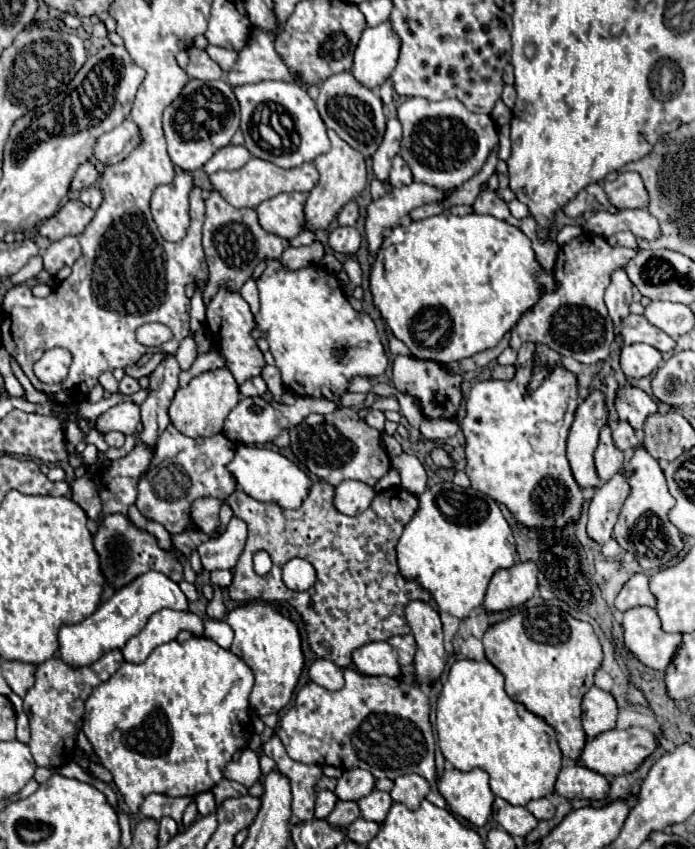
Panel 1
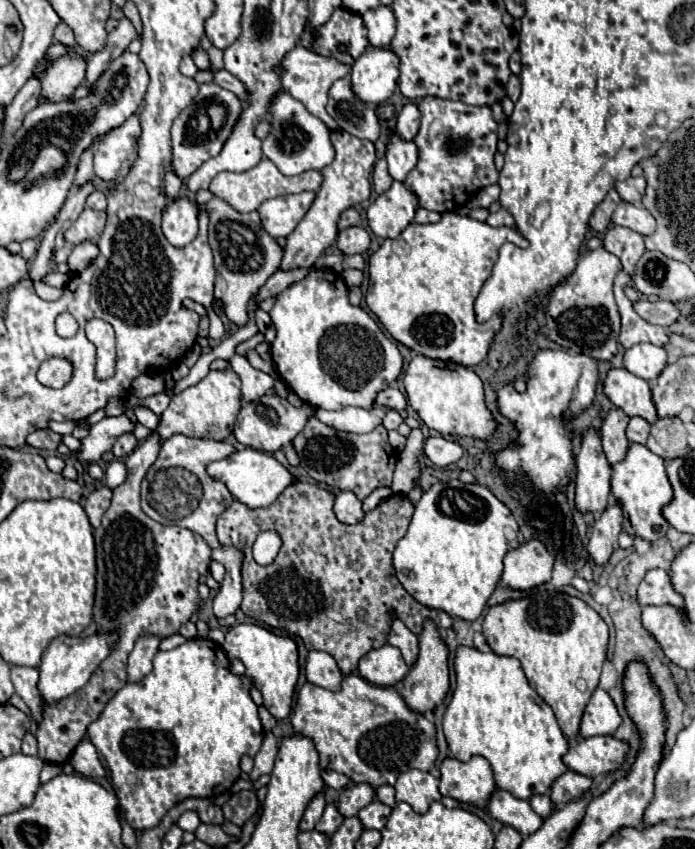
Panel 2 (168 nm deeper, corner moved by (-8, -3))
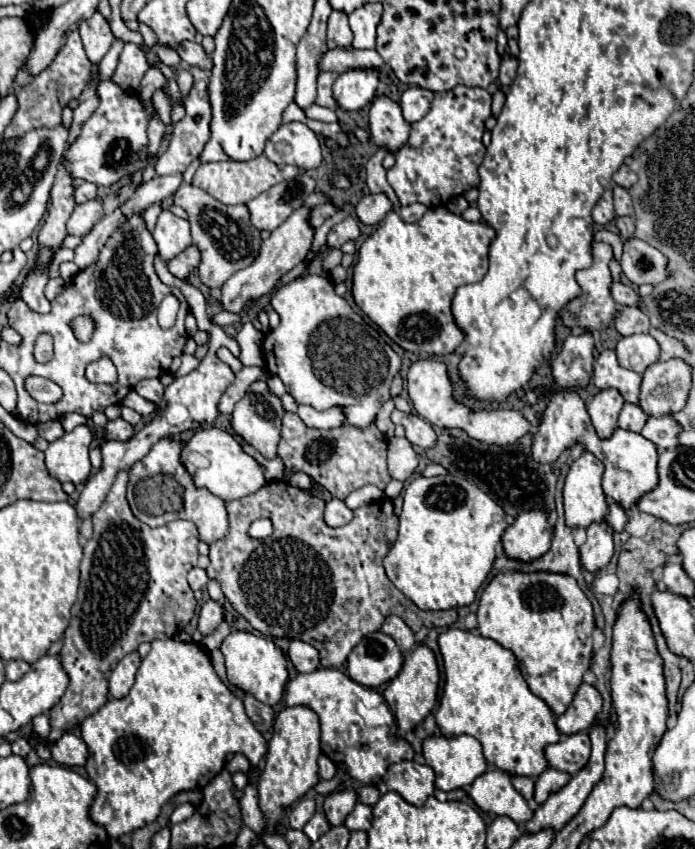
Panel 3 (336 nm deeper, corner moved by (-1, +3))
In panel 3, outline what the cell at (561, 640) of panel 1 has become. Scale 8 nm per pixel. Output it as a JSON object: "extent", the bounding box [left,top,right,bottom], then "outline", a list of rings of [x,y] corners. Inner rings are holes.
{"extent":[477,571,593,715],"outline":[[[501,571],[481,593],[477,621],[477,631],[483,637],[513,651],[529,689],[541,697],[555,715],[561,715],[583,683],[583,673],[589,669],[593,653],[593,607],[577,581],[569,575],[549,571]]]}

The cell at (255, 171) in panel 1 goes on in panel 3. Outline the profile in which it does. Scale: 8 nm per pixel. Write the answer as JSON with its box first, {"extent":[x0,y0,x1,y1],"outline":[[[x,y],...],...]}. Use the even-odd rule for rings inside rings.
{"extent":[193,155,291,205],"outline":[[[265,155],[255,157],[251,161],[211,161],[211,163],[201,163],[199,169],[193,175],[193,183],[195,187],[207,191],[209,195],[213,195],[217,201],[225,203],[225,205],[237,205],[237,203],[247,203],[253,197],[257,197],[259,193],[267,191],[271,185],[277,185],[281,181],[289,181],[291,177],[291,167],[279,167],[273,161],[269,161]]]}

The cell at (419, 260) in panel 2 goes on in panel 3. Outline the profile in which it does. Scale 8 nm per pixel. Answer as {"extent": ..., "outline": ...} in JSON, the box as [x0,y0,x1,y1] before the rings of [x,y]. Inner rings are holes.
{"extent":[353,207,495,355],"outline":[[[443,207],[427,209],[417,223],[403,223],[397,211],[391,211],[359,247],[359,259],[353,267],[353,299],[357,307],[405,351],[449,355],[465,339],[453,321],[451,299],[459,285],[481,281],[487,271],[487,251],[493,237],[495,231],[487,223],[465,221]]]}

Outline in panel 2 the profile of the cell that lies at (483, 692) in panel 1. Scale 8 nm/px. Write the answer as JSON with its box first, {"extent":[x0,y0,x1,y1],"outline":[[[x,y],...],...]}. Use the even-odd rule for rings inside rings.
{"extent":[442,647,568,799],"outline":[[[458,647],[454,669],[456,689],[442,721],[452,755],[458,761],[470,761],[474,755],[488,759],[496,785],[516,795],[516,799],[548,793],[552,783],[568,771],[562,761],[568,751],[568,739],[562,735],[554,711],[528,685],[520,661]]]}

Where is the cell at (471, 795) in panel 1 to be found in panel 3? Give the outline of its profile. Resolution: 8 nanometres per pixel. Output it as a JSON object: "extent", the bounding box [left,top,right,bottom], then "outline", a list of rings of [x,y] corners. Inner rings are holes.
{"extent":[423,735,487,791],"outline":[[[431,735],[423,741],[423,757],[427,765],[435,771],[435,787],[441,791],[453,791],[453,789],[471,785],[487,769],[487,761],[483,757],[481,743],[469,735],[459,735],[459,737]]]}

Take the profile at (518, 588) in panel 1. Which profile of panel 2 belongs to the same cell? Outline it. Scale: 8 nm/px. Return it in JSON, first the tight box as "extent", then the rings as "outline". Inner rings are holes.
{"extent":[500,541,554,591],"outline":[[[528,541],[518,549],[508,551],[504,557],[504,571],[500,583],[514,591],[528,591],[550,581],[554,567],[552,555],[546,551],[544,543]]]}

